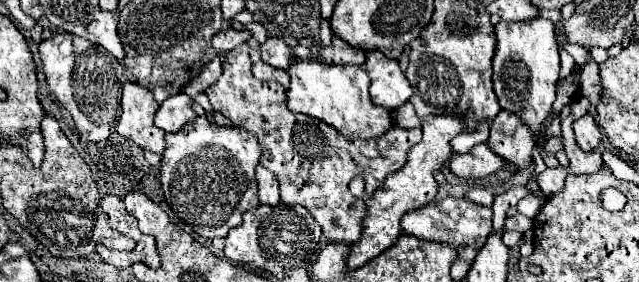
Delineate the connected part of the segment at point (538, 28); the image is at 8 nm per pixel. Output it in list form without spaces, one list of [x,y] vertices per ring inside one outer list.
[[[544,18],[528,20],[526,24],[518,22],[500,22],[496,26],[496,38],[498,38],[498,52],[494,56],[494,92],[498,96],[498,102],[502,110],[516,114],[536,136],[536,144],[540,146],[548,132],[544,132],[544,122],[552,114],[552,104],[556,100],[556,82],[558,82],[558,70],[560,70],[560,56],[558,56],[558,42],[554,34],[554,24]]]

